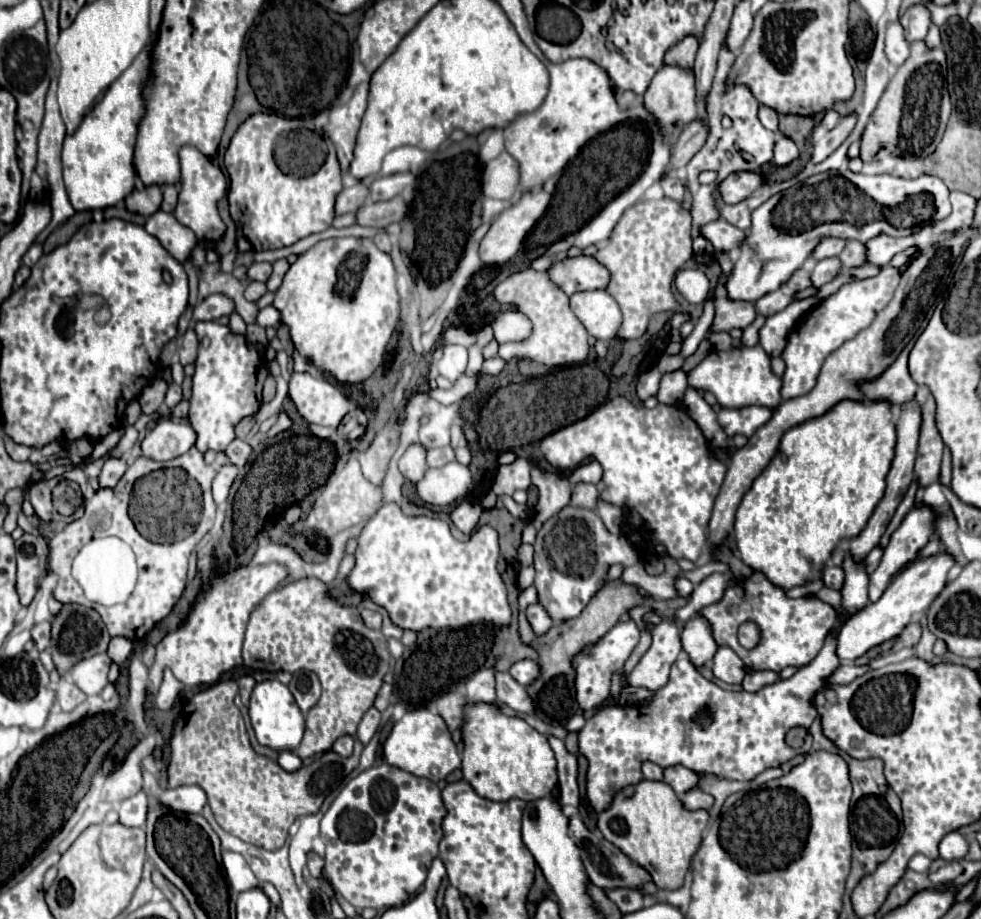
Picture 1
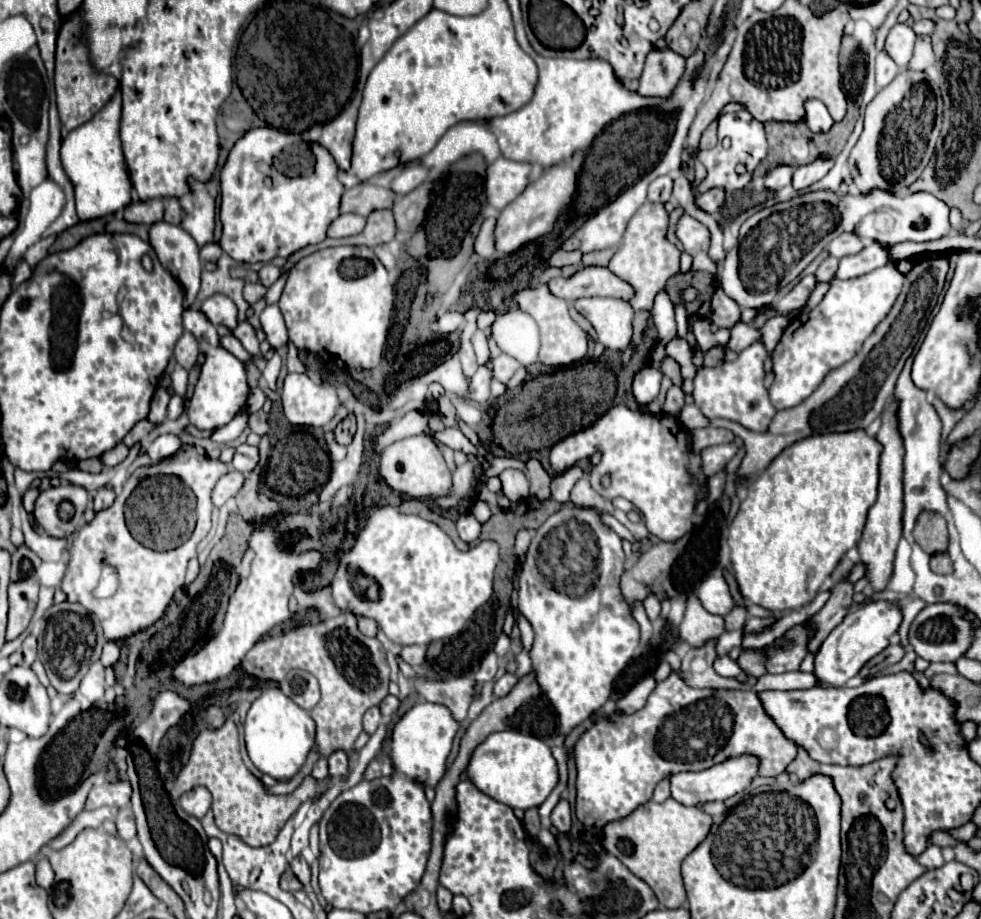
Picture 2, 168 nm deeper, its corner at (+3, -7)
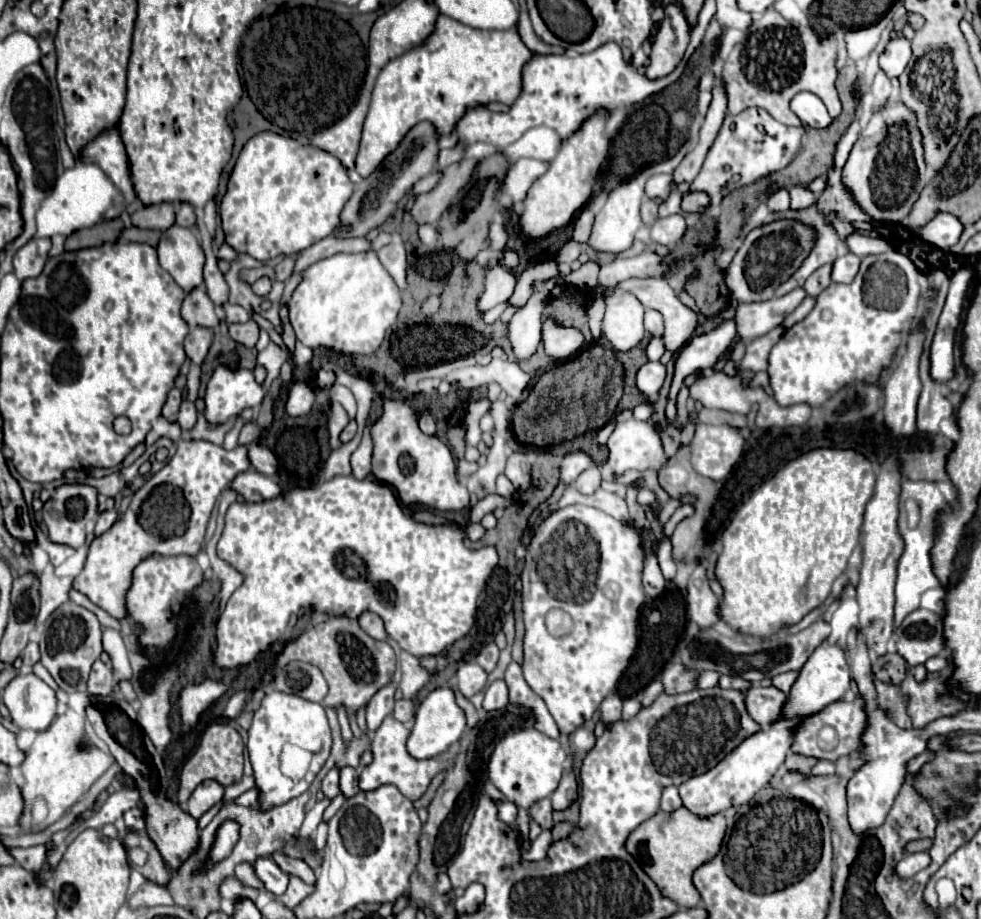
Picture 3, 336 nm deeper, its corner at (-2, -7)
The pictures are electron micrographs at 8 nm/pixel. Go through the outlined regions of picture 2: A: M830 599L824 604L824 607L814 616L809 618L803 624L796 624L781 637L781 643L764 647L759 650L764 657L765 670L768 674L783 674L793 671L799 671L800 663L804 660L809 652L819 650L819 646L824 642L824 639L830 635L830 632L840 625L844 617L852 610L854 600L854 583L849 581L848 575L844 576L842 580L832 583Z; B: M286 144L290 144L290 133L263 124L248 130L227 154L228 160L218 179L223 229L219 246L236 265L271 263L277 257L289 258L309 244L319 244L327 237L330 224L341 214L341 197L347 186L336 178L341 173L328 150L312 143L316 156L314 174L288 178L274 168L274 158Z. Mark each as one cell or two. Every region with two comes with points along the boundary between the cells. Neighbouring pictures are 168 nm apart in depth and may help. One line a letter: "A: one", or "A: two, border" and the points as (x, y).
A: two, border (808, 622), (812, 622), (816, 626), (814, 635), (807, 646), (809, 651)
B: one

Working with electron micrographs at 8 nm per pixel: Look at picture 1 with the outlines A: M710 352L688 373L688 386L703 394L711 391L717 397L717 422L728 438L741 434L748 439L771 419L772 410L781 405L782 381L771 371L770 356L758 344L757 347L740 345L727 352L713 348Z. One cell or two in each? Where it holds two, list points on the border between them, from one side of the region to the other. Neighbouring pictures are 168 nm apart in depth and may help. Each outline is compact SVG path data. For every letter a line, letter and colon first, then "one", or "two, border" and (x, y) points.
A: two, border (717, 407), (740, 408), (759, 405), (771, 410)

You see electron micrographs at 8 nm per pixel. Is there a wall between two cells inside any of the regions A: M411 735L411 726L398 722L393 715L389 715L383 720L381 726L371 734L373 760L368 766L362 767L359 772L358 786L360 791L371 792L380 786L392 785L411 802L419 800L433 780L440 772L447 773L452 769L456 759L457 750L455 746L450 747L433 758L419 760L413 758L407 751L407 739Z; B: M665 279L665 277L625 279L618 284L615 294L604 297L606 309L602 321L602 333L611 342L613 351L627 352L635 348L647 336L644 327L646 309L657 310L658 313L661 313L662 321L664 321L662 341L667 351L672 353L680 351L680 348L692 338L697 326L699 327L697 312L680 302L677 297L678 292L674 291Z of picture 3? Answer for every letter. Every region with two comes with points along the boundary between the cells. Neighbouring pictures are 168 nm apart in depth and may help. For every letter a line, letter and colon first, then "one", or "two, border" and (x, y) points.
A: one
B: two, border (618, 289), (621, 288), (629, 291), (645, 309)

